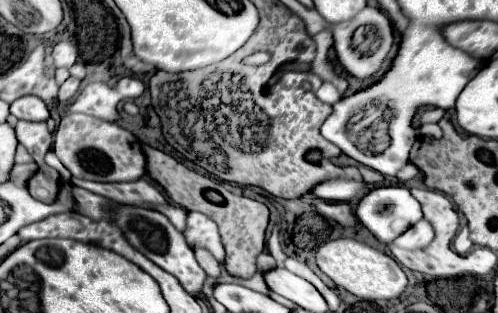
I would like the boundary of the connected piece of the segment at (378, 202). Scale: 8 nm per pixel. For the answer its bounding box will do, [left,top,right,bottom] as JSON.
[356,186,422,244]

